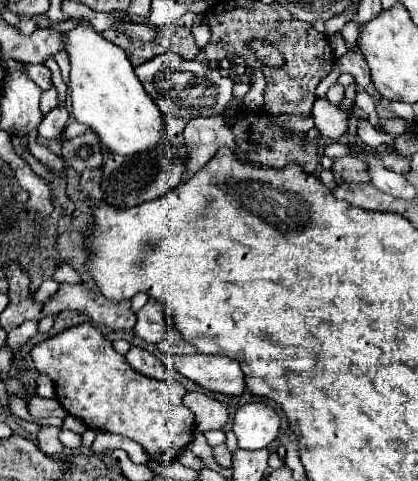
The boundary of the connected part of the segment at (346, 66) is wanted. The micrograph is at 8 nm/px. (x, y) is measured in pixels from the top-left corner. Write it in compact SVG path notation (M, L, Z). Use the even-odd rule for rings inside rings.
M356 47L354 51L350 51L350 53L342 55L342 57L336 61L336 65L334 65L331 73L318 85L316 89L317 98L324 98L330 86L334 85L342 73L350 73L350 75L354 75L356 85L358 85L360 89L366 89L366 91L370 91L370 89L372 89L370 69L368 69L368 65L366 65L366 61L364 61L364 57L362 57L360 49Z

